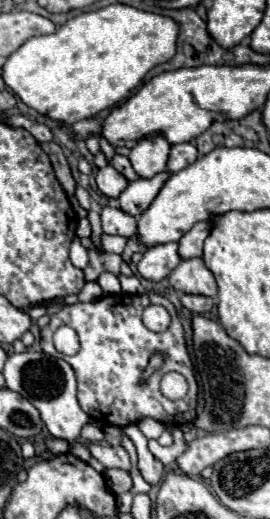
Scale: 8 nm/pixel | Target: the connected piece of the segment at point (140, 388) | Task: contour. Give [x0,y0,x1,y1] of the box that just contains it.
[42,292,198,426]

